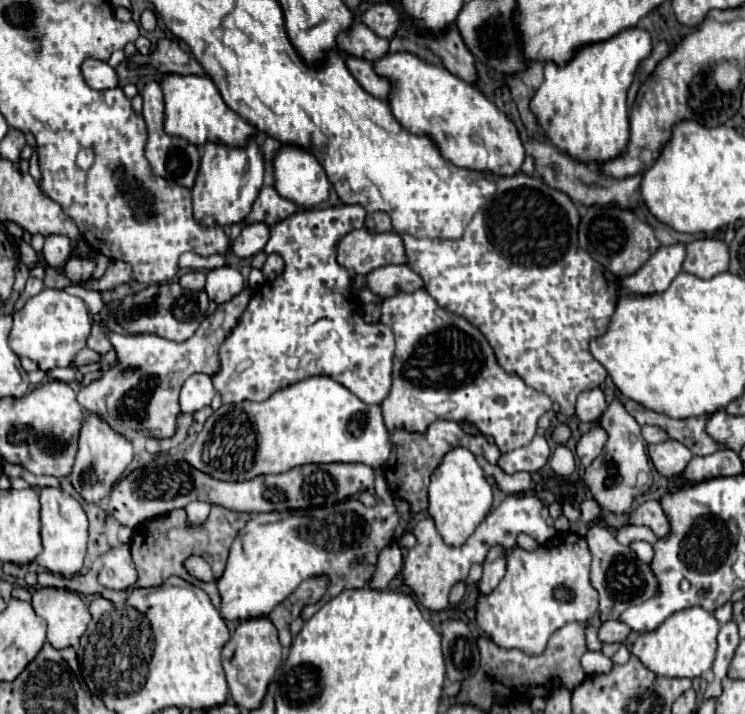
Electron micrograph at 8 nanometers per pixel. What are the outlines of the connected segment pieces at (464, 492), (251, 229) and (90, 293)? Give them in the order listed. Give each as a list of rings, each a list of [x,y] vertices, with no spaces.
[[[454,448],[452,452],[448,452],[448,456],[444,456],[444,462],[432,474],[428,492],[428,514],[432,516],[436,530],[448,546],[462,546],[484,520],[484,516],[488,516],[492,506],[492,486],[486,482],[474,454],[466,448]]]
[[[264,222],[246,224],[242,228],[242,234],[232,242],[232,250],[240,258],[250,258],[264,248],[264,244],[268,242],[268,236],[270,236],[268,224],[264,224]]]
[[[80,284],[70,286],[70,288],[66,288],[66,290],[76,292],[84,302],[88,300],[88,306],[90,306],[90,312],[92,312],[92,318],[94,318],[94,324],[100,324],[100,322],[102,322],[100,314],[96,314],[96,310],[102,310],[102,298],[100,298],[100,294],[98,294],[96,290],[88,290],[88,288],[80,286]]]

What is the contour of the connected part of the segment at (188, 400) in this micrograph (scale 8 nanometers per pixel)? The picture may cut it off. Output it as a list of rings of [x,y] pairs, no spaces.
[[[192,374],[180,392],[180,406],[184,414],[192,414],[196,410],[202,410],[208,406],[214,398],[216,390],[212,386],[212,380],[206,374]]]

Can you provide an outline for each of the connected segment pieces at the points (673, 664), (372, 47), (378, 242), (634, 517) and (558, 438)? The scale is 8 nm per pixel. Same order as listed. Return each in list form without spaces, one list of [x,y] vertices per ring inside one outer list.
[[[686,608],[684,612],[672,614],[660,628],[652,632],[644,632],[632,644],[632,654],[654,674],[668,678],[698,678],[712,668],[716,656],[716,636],[720,624],[716,622],[712,612],[704,608]]]
[[[354,22],[354,26],[348,32],[340,34],[338,48],[344,54],[352,54],[356,58],[376,62],[388,54],[388,40],[376,36],[368,26]]]
[[[366,228],[352,230],[336,242],[338,264],[352,274],[366,276],[386,264],[404,264],[404,244],[394,232],[372,234]]]
[[[648,500],[648,502],[644,502],[642,506],[638,506],[634,512],[630,512],[630,524],[632,524],[632,522],[652,528],[652,532],[654,532],[658,538],[664,538],[664,536],[670,532],[668,516],[664,514],[660,502],[656,502],[656,500]]]
[[[558,422],[558,424],[554,426],[554,430],[552,430],[552,440],[554,440],[556,444],[566,444],[566,442],[570,440],[570,428],[568,428],[568,424]]]

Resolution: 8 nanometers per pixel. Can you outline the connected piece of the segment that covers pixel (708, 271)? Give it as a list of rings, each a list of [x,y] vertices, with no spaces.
[[[694,240],[686,246],[682,270],[698,278],[712,278],[728,270],[728,246],[722,240]]]

